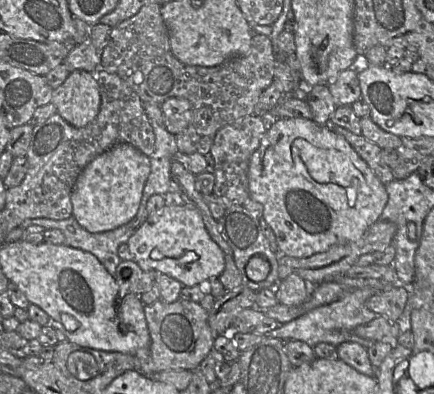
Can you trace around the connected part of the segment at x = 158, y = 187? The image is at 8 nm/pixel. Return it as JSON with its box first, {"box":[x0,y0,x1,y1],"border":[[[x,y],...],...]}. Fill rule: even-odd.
{"box":[140,119,185,207],"border":[[[150,119],[150,124],[155,134],[155,147],[149,157],[151,170],[143,189],[140,205],[146,207],[152,195],[166,196],[170,192],[174,204],[185,206],[185,198],[178,185],[174,183],[171,174],[171,163],[179,155],[175,135],[155,120]]]}

